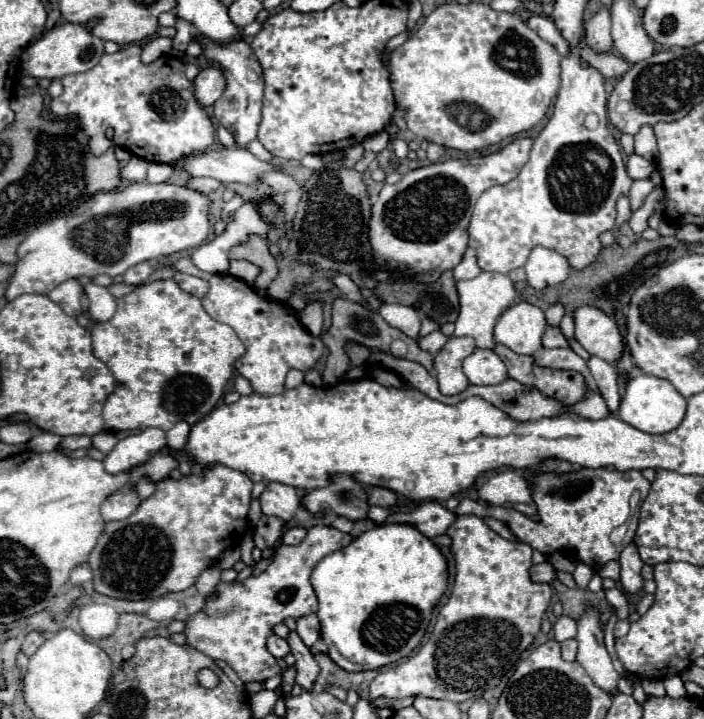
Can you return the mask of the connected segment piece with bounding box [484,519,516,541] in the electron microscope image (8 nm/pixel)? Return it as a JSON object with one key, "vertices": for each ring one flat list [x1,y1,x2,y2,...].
{"vertices":[[484,519,486,523,488,523,488,527,492,529,492,531,496,531,498,535,502,535,504,539,508,539,508,541,516,541,516,537,512,535,512,531,502,523,502,521,498,521,498,519]]}

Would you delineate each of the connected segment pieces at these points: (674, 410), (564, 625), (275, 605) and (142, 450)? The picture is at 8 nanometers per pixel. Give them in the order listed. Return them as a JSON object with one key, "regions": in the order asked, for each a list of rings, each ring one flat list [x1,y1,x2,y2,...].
{"regions":[[[640,373,628,381,626,395,620,401,618,417,644,433,660,435,676,429,676,425,680,425,680,421,684,419,684,413,686,413,686,399,674,389,670,381]],[[562,615,558,617,556,625,554,625,554,639,556,641,566,641,566,639,572,639,576,635,576,621,568,615]],[[312,527,300,545,280,545,268,569,256,577,248,577,240,585,218,583,216,591,206,597,206,605,196,615,186,619,186,643,208,655,210,659,226,661,238,677,248,681,266,681,280,673,276,659,266,651,266,637,276,623,286,617,302,617,316,613,318,601,310,585,310,573,316,563,332,551,348,545,352,537,334,527]],[[144,429,138,435,122,439,106,457,104,467,108,473,128,471,134,465,148,461,150,455,160,451,166,445,166,435,162,429]]]}

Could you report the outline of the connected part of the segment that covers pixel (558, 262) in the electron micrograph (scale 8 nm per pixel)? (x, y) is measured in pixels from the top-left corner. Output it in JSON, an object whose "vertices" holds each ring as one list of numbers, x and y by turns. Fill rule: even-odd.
{"vertices":[[534,247,524,269,526,269,526,281,534,289,546,289,558,285,570,273,568,261,556,251,546,247]]}

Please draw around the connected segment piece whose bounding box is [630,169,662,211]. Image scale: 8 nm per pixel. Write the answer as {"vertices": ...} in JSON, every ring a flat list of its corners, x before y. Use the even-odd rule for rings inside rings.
{"vertices":[[654,169,650,177,634,181,632,187,630,187,630,207,632,207,632,211,638,209,642,205,642,199,646,199,646,195,658,185,662,185,662,173,658,169]]}

